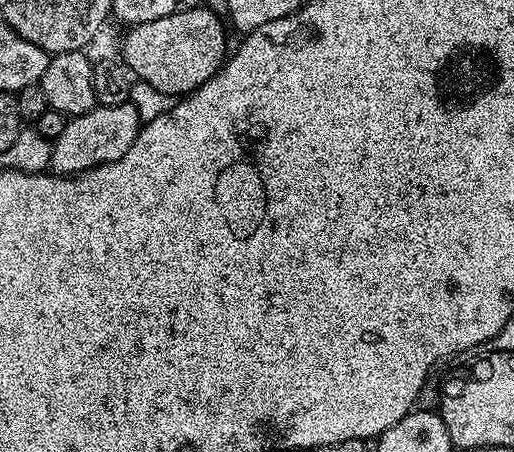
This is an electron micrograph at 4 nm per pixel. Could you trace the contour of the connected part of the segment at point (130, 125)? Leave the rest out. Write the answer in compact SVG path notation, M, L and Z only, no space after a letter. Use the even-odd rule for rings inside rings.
M131 102L124 105L96 105L86 114L71 116L60 137L51 144L51 170L58 175L73 177L106 163L114 163L128 153L142 128L139 113Z

